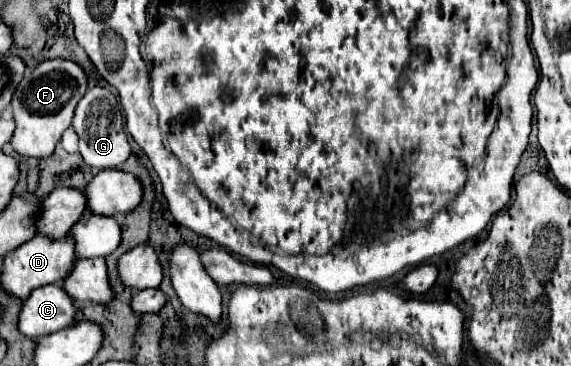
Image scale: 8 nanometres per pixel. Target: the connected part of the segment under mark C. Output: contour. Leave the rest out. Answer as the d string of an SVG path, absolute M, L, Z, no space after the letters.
M45 285L33 289L31 295L23 301L17 327L23 335L39 339L69 327L73 323L75 311L77 307L69 303L69 295L61 291L61 285Z

